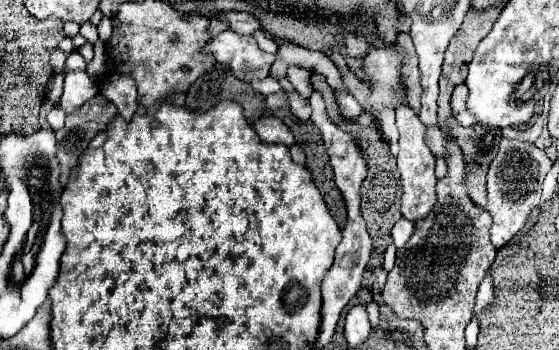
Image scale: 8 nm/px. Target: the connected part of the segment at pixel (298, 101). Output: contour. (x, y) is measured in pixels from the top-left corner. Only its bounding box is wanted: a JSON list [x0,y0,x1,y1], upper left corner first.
[288,92,312,120]

